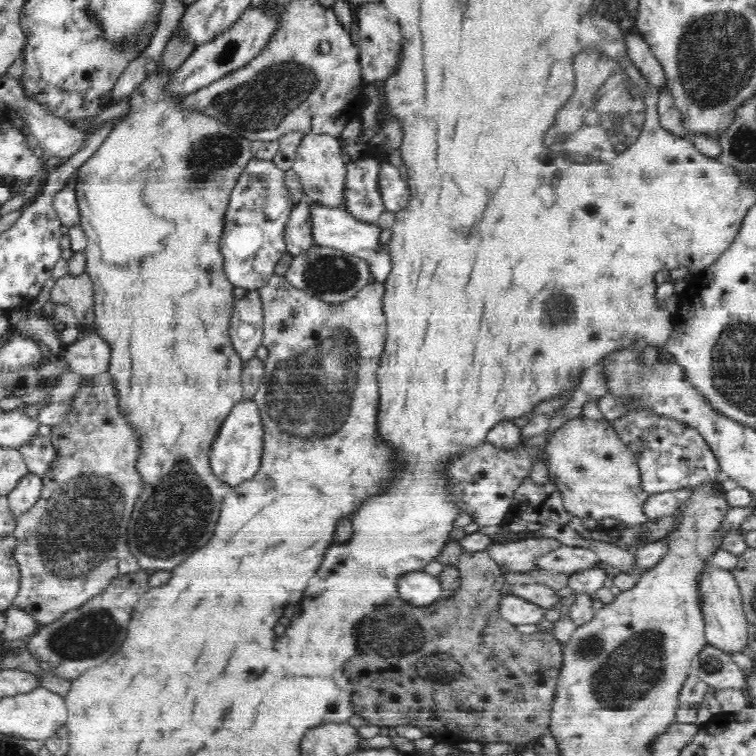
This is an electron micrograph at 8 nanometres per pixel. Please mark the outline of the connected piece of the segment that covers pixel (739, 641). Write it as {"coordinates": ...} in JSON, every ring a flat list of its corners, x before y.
{"coordinates":[[717,567,710,569,702,581,702,612,705,620,705,637,708,645,715,646,722,652,738,654,745,652,750,646,749,624,743,609,738,586,735,584,731,571]]}

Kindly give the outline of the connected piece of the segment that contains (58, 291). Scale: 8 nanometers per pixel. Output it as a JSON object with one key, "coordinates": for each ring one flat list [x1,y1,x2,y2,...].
{"coordinates":[[86,272,78,274,78,276,68,273,63,277,60,277,56,282,54,289,52,290,51,301,52,304,67,304,74,311,73,314,77,318,77,322,80,324,94,324,96,314,94,311,94,296,95,286,94,281,90,278,90,275]]}

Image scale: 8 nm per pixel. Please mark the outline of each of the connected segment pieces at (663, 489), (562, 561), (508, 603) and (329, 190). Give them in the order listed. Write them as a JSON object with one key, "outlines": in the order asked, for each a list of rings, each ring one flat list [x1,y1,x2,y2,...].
{"outlines":[[[640,406,630,411,624,418,613,424,613,427,636,460,641,477,641,488,647,496,658,496,658,494,680,492,680,490,690,491,721,475,721,469,715,460,714,453,710,451,709,445,706,444,699,430,669,416,656,414,651,406]],[[562,545,554,552,541,556,537,568,573,574,592,569,598,562,598,556,591,550]],[[504,595,498,600,496,612,503,622,510,623,511,626,522,626,522,624,537,625,545,618,546,609,518,596]],[[305,134,298,145,293,170,305,192,303,201,310,204,316,202,324,206,342,207,342,194,346,178,346,165,340,153,338,139,327,134]]]}

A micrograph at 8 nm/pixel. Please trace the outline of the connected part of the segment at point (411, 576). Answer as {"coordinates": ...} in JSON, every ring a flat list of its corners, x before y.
{"coordinates":[[424,570,402,573,395,588,403,601,414,607,426,607,442,597,440,582]]}

